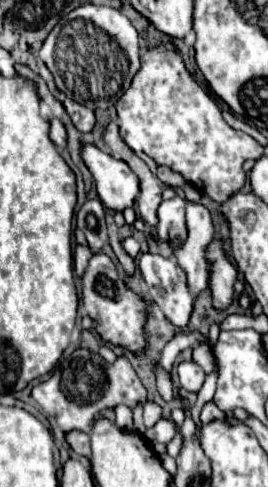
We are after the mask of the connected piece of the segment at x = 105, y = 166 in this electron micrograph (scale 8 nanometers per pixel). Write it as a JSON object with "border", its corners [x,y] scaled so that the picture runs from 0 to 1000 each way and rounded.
{"border":[[[340,294],[302,298],[302,326],[340,351],[362,400],[392,425],[429,433],[496,425],[519,400],[519,368],[466,331],[422,326]]]}

